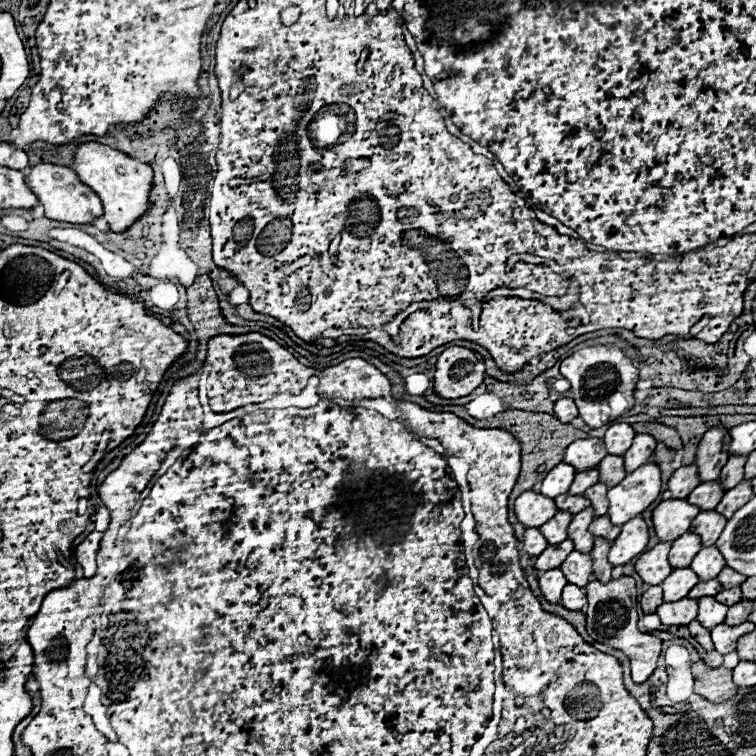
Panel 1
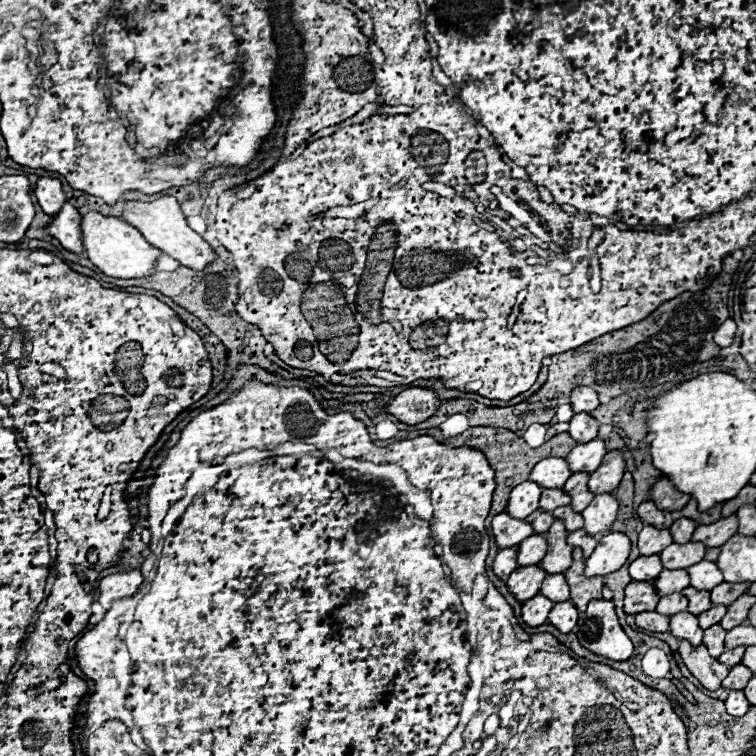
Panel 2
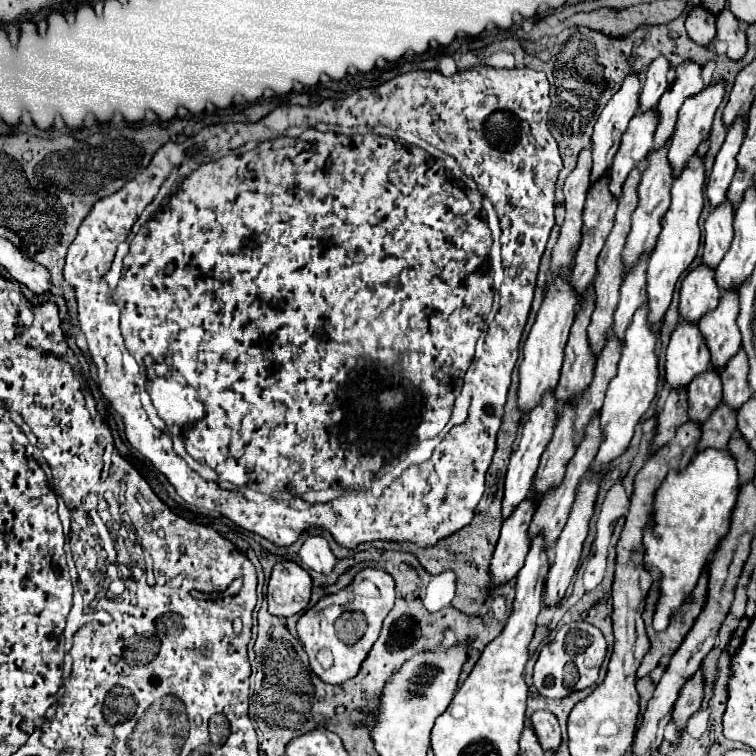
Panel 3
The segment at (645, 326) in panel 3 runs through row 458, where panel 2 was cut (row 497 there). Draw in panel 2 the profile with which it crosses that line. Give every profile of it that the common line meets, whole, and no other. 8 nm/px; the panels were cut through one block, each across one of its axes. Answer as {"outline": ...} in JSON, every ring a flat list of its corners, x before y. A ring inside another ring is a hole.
{"outline":[[598,494,584,510,584,530,588,536,608,532,618,516,618,502,612,494]]}

